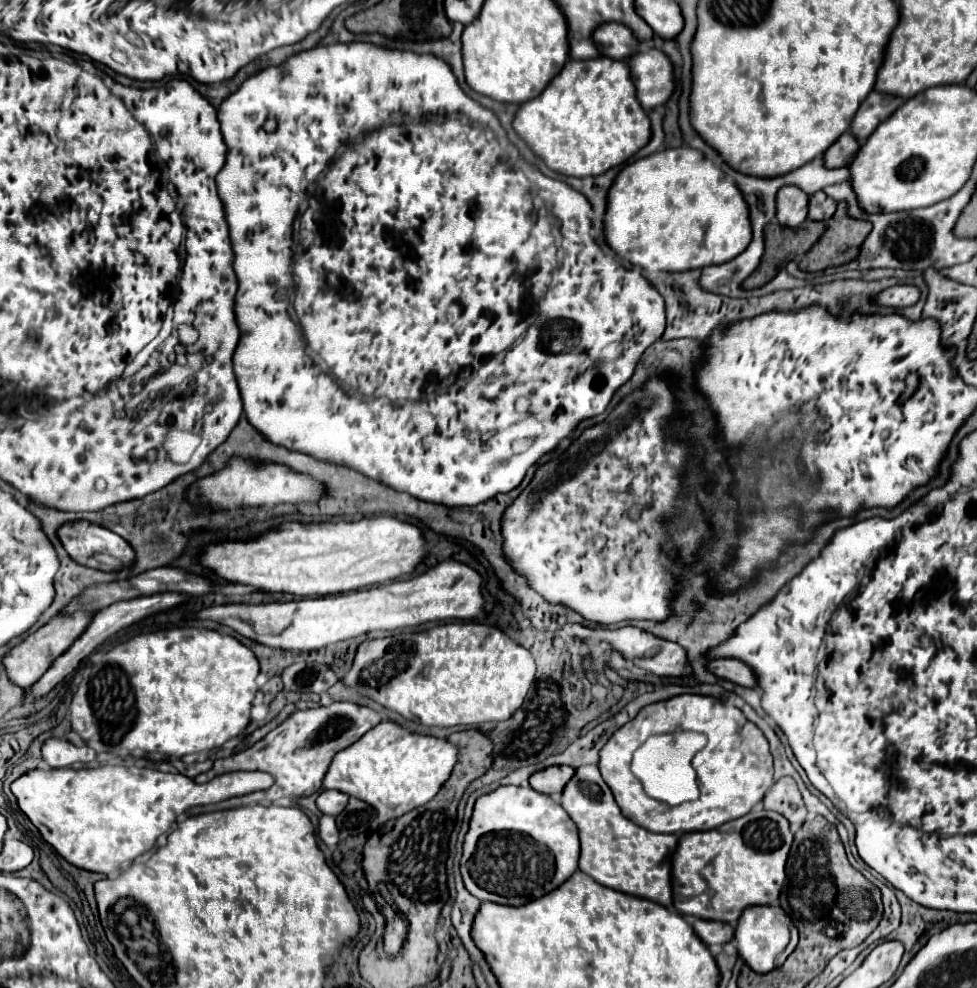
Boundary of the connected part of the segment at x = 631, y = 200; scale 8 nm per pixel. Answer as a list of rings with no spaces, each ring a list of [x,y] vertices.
[[[686,145],[626,165],[608,193],[604,221],[608,245],[646,271],[686,271],[726,263],[752,241],[750,211],[736,181]]]

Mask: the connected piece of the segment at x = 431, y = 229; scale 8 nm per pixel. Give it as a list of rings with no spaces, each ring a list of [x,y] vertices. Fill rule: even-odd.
[[[336,43],[336,45],[326,45],[326,47],[324,47],[324,45],[318,45],[318,47],[314,47],[314,49],[308,49],[308,51],[302,51],[302,53],[298,53],[298,55],[292,55],[292,57],[290,57],[290,59],[286,59],[286,61],[284,61],[284,63],[282,63],[282,65],[280,65],[280,67],[266,67],[266,69],[262,69],[262,71],[258,71],[258,73],[256,73],[256,75],[252,75],[252,77],[248,77],[248,79],[246,79],[246,81],[244,81],[244,83],[242,83],[242,85],[240,85],[240,89],[238,89],[238,91],[236,91],[236,93],[232,93],[232,95],[230,95],[230,97],[228,97],[228,99],[226,99],[226,101],[224,101],[224,103],[222,103],[222,105],[220,105],[220,109],[218,109],[218,121],[220,121],[220,131],[222,131],[222,137],[224,137],[224,143],[226,143],[226,147],[228,147],[228,155],[226,155],[226,165],[224,165],[224,167],[222,167],[222,169],[220,169],[220,173],[218,173],[218,175],[216,175],[216,187],[218,187],[218,195],[220,195],[220,199],[222,199],[222,203],[224,203],[224,215],[226,215],[226,223],[228,223],[228,229],[230,229],[230,239],[232,239],[232,251],[234,251],[234,261],[232,261],[232,269],[234,269],[234,273],[236,273],[236,279],[238,279],[238,291],[236,291],[236,297],[234,297],[234,315],[236,315],[236,323],[238,323],[238,327],[240,327],[240,341],[238,341],[238,347],[236,347],[236,351],[234,351],[234,373],[236,373],[236,381],[238,381],[238,389],[240,389],[240,397],[242,397],[242,401],[244,401],[244,415],[246,415],[246,419],[248,419],[248,423],[250,423],[250,425],[254,425],[254,429],[258,429],[258,433],[262,433],[262,435],[264,435],[264,437],[266,437],[266,441],[270,441],[270,443],[274,443],[274,445],[282,445],[282,447],[286,447],[286,449],[290,449],[290,451],[300,451],[300,453],[306,453],[306,455],[310,455],[310,457],[314,457],[314,459],[318,459],[318,461],[324,461],[324,463],[326,463],[326,461],[328,461],[328,463],[332,463],[332,465],[344,465],[344,467],[346,467],[346,465],[348,465],[348,467],[350,467],[350,469],[354,469],[354,471],[358,471],[358,473],[362,473],[362,475],[364,475],[364,477],[368,477],[368,479],[376,479],[376,481],[380,481],[380,483],[382,483],[382,485],[386,485],[386,487],[392,487],[392,489],[396,489],[396,491],[404,491],[404,493],[410,493],[410,495],[412,495],[412,497],[416,497],[416,499],[422,499],[422,501],[430,501],[430,503],[438,503],[438,505],[446,505],[446,507],[472,507],[472,505],[478,505],[478,503],[484,503],[484,501],[488,501],[488,499],[494,499],[494,497],[496,497],[496,495],[498,495],[498,493],[510,493],[510,491],[512,491],[512,489],[516,489],[516,487],[518,487],[518,485],[520,485],[520,483],[522,483],[522,479],[524,479],[524,477],[526,477],[526,471],[528,471],[528,469],[530,469],[530,467],[532,467],[532,465],[534,465],[534,463],[536,463],[536,461],[538,461],[538,459],[540,459],[540,457],[542,457],[542,455],[546,455],[546,453],[552,453],[552,451],[554,451],[554,449],[556,449],[556,447],[558,447],[558,445],[560,445],[560,441],[562,441],[562,439],[564,439],[564,437],[568,437],[568,435],[570,435],[570,433],[572,433],[572,431],[574,431],[574,429],[576,429],[576,427],[578,427],[578,421],[582,421],[582,417],[586,417],[586,413],[590,413],[590,417],[596,417],[596,415],[600,415],[600,413],[602,413],[602,411],[604,411],[604,409],[606,409],[606,407],[608,407],[608,403],[610,403],[610,399],[612,399],[612,395],[614,395],[614,393],[616,393],[616,389],[620,389],[620,387],[622,387],[622,385],[624,385],[624,383],[626,383],[626,381],[628,381],[628,379],[630,379],[630,377],[632,377],[632,373],[634,373],[634,369],[636,369],[636,365],[638,365],[638,361],[640,361],[640,357],[642,357],[642,353],[644,353],[644,351],[646,351],[646,349],[648,349],[648,347],[650,347],[650,345],[652,345],[652,343],[654,343],[654,341],[658,341],[658,339],[660,339],[660,337],[662,337],[662,333],[664,333],[664,329],[666,329],[666,309],[664,309],[664,299],[662,299],[662,295],[660,295],[660,293],[658,293],[658,291],[656,291],[656,287],[654,287],[654,285],[650,285],[650,281],[646,281],[646,279],[644,279],[644,277],[642,277],[642,275],[640,275],[640,271],[636,271],[636,269],[624,269],[624,267],[622,267],[622,265],[620,265],[620,263],[618,263],[618,261],[616,261],[616,259],[612,259],[612,257],[608,257],[608,255],[604,255],[604,253],[602,253],[602,249],[600,249],[600,247],[598,247],[598,243],[596,243],[596,241],[594,241],[594,239],[592,239],[592,205],[590,205],[590,201],[588,201],[588,199],[586,199],[586,197],[584,197],[584,195],[582,195],[582,193],[580,193],[580,191],[576,191],[576,189],[572,189],[572,187],[570,187],[570,185],[566,185],[566,183],[564,183],[564,181],[560,181],[560,179],[550,179],[550,177],[546,177],[546,175],[542,175],[542,173],[540,173],[540,171],[530,171],[530,173],[528,173],[528,177],[530,177],[530,181],[532,181],[532,185],[534,185],[534,189],[538,189],[538,193],[542,193],[542,197],[546,197],[546,199],[548,199],[548,201],[552,201],[552,205],[554,205],[554,215],[556,215],[556,217],[558,217],[558,221],[562,221],[562,237],[564,237],[564,239],[562,239],[562,249],[564,249],[564,259],[562,259],[562,269],[560,269],[560,275],[562,275],[562,277],[560,277],[560,283],[558,283],[558,285],[554,285],[554,289],[550,289],[550,293],[546,293],[546,291],[548,291],[548,287],[550,287],[550,285],[552,285],[552,273],[554,273],[554,271],[556,271],[556,269],[558,269],[558,259],[556,259],[556,253],[554,253],[554,251],[556,251],[556,243],[554,243],[554,237],[552,237],[552,215],[550,215],[550,207],[548,207],[548,205],[546,205],[546,203],[544,203],[544,201],[542,201],[542,199],[534,199],[534,197],[532,197],[532,193],[530,193],[530,181],[528,181],[528,177],[526,177],[526,173],[524,173],[524,171],[522,171],[522,169],[520,169],[520,167],[518,167],[518,165],[516,165],[516,163],[514,163],[514,161],[516,161],[516,159],[520,159],[520,157],[518,157],[518,151],[516,151],[516,147],[514,147],[514,153],[508,153],[508,151],[506,151],[506,147],[508,147],[508,145],[504,145],[504,143],[502,143],[502,141],[500,141],[500,137],[498,137],[498,133],[496,133],[496,129],[498,129],[498,131],[504,131],[504,129],[500,129],[500,127],[498,127],[498,125],[496,125],[496,123],[500,123],[500,121],[498,121],[498,117],[496,117],[496,115],[494,115],[494,111],[490,111],[490,109],[486,109],[486,107],[482,107],[482,105],[480,105],[480,103],[478,103],[478,101],[474,101],[474,99],[472,99],[472,97],[468,97],[468,95],[466,95],[466,93],[464,93],[464,91],[462,91],[462,89],[460,89],[460,85],[458,85],[458,81],[456,81],[456,77],[454,77],[454,73],[452,73],[452,67],[450,67],[450,65],[448,65],[448,63],[446,63],[446,61],[444,61],[444,59],[440,59],[440,57],[436,57],[436,55],[430,55],[430,53],[422,53],[422,55],[418,55],[418,53],[412,53],[412,51],[400,51],[400,49],[388,49],[388,47],[380,47],[380,45],[372,45],[372,43]],[[432,73],[434,73],[434,75],[436,75],[436,73],[438,73],[438,75],[446,75],[446,77],[440,77],[440,79],[436,79],[436,77],[432,77]],[[404,109],[424,109],[424,113],[422,113],[422,115],[420,115],[420,117],[418,117],[418,121],[396,121],[396,123],[394,123],[394,117],[396,117],[396,115],[398,115],[398,113],[400,113],[400,111],[404,111]],[[450,115],[466,115],[466,121],[462,121],[462,119],[450,119]],[[374,131],[382,131],[382,141],[378,141],[378,143],[376,143],[376,141],[368,141],[368,143],[364,143],[364,141],[362,141],[362,139],[364,139],[364,137],[370,137],[370,135],[372,135],[372,133],[374,133]],[[342,145],[346,145],[346,147],[344,147],[344,151],[342,151],[342,155],[340,155],[340,159],[338,159],[338,161],[336,161],[336,163],[330,163],[330,161],[332,161],[332,157],[334,157],[334,155],[336,155],[336,153],[338,153],[338,149],[340,149],[340,147],[342,147]],[[328,167],[332,167],[332,175],[330,175],[330,177],[322,177],[322,185],[320,185],[320,189],[318,189],[318,191],[316,191],[316,193],[314,193],[314,195],[316,195],[316,197],[320,197],[320,201],[318,201],[318,203],[314,203],[314,205],[318,205],[318,207],[312,207],[312,209],[310,209],[310,211],[308,211],[308,213],[306,213],[306,215],[304,215],[304,217],[302,217],[302,229],[306,229],[306,231],[298,231],[298,233],[300,233],[300,235],[298,235],[298,245],[296,245],[296,259],[294,259],[294,253],[292,253],[292,223],[294,223],[294,215],[296,215],[296,213],[298,213],[298,203],[300,203],[300,201],[302,201],[302,199],[304,199],[304,197],[306,197],[306,185],[308,185],[308,183],[310,183],[310,181],[314,181],[314,179],[316,179],[316,177],[318,177],[318,175],[320,175],[320,173],[326,173],[326,169],[328,169]],[[544,293],[546,293],[546,299],[544,299],[544,301],[546,301],[546,309],[548,309],[548,311],[542,311],[542,313],[538,313],[538,301],[540,301],[540,299],[542,299],[542,297],[544,297]],[[292,295],[294,295],[294,309],[296,309],[296,315],[298,315],[298,321],[300,321],[300,323],[294,323],[294,321],[292,321],[292,319],[290,319],[290,315],[288,315],[288,307],[290,307],[290,299],[292,299]],[[532,323],[534,323],[534,325],[536,325],[536,329],[538,329],[538,331],[536,331],[536,339],[526,339],[526,343],[524,343],[524,345],[522,345],[522,347],[516,347],[516,345],[514,345],[514,343],[516,343],[516,339],[518,339],[518,337],[520,337],[520,335],[524,335],[524,333],[526,333],[526,331],[528,331],[528,327],[530,327],[530,325],[532,325]],[[562,323],[572,323],[572,329],[568,329],[568,337],[562,337],[562,335],[560,335],[560,333],[566,333],[566,331],[564,331],[564,329],[560,329],[560,331],[554,331],[554,327],[560,327],[560,325],[562,325]],[[306,349],[310,349],[310,351],[312,351],[312,353],[316,353],[316,357],[318,357],[318,359],[322,359],[322,361],[324,361],[324,369],[320,369],[320,367],[318,367],[318,365],[314,365],[314,363],[312,363],[312,359],[310,359],[310,357],[308,357],[308,355],[306,355]],[[498,351],[508,351],[508,353],[506,353],[506,361],[504,361],[504,363],[502,363],[502,373],[498,373],[498,375],[494,375],[494,377],[490,377],[490,379],[488,379],[488,381],[482,381],[482,379],[474,379],[474,377],[466,377],[466,375],[462,375],[462,371],[468,371],[468,369],[472,369],[472,371],[478,371],[478,369],[480,369],[480,367],[482,367],[482,365],[484,365],[484,363],[486,363],[486,361],[490,361],[490,359],[492,359],[492,355],[496,355],[496,353],[498,353]]]

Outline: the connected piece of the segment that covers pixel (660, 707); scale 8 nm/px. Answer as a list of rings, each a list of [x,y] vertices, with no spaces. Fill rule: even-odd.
[[[690,693],[642,709],[642,713],[638,713],[634,721],[628,721],[624,727],[620,727],[602,747],[598,767],[604,781],[612,789],[614,799],[622,809],[622,815],[652,833],[692,833],[716,829],[730,819],[738,819],[750,813],[750,809],[758,801],[762,801],[762,797],[774,783],[772,755],[768,751],[768,741],[764,733],[740,713],[738,717],[730,713],[720,699]],[[676,729],[704,733],[708,737],[708,743],[704,745],[702,751],[698,751],[698,755],[692,761],[692,767],[698,773],[700,797],[692,803],[672,807],[644,793],[642,783],[630,771],[630,761],[634,751],[650,735],[672,733]]]

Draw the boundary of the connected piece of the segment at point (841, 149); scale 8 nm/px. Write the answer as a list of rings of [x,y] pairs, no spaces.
[[[844,133],[826,153],[824,161],[826,167],[848,167],[854,161],[854,155],[858,153],[860,143],[856,143],[856,137],[852,133]]]

